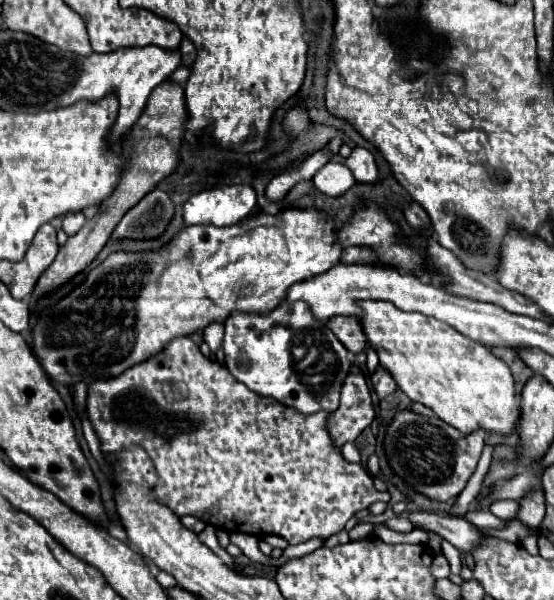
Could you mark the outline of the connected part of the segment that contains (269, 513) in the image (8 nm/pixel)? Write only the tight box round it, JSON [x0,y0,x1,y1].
[87,337,391,545]

